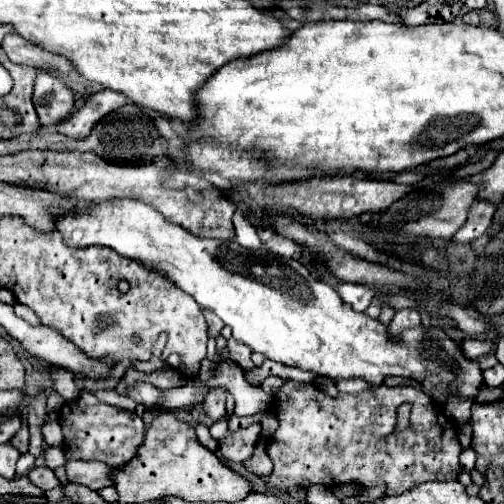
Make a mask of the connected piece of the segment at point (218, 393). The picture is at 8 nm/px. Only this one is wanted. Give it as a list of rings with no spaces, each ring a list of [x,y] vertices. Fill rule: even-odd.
[[[212,388],[206,394],[206,400],[202,402],[202,410],[212,418],[212,420],[220,420],[226,416],[226,388]]]

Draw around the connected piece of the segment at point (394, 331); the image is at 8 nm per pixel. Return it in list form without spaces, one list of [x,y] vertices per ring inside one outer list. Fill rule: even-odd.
[[[400,310],[394,314],[390,326],[388,326],[388,336],[396,338],[400,336],[406,328],[414,328],[420,324],[420,314],[416,310]]]

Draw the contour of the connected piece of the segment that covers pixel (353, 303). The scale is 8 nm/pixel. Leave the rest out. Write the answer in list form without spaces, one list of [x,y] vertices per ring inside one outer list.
[[[340,284],[338,294],[344,304],[348,304],[354,312],[364,312],[368,304],[372,302],[376,290],[370,286],[358,286],[358,284]]]

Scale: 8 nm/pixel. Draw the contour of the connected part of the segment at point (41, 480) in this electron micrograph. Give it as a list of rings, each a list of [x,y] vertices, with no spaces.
[[[32,468],[28,472],[28,480],[38,486],[40,490],[50,490],[50,488],[56,488],[58,486],[58,480],[54,476],[54,472],[50,468]]]

